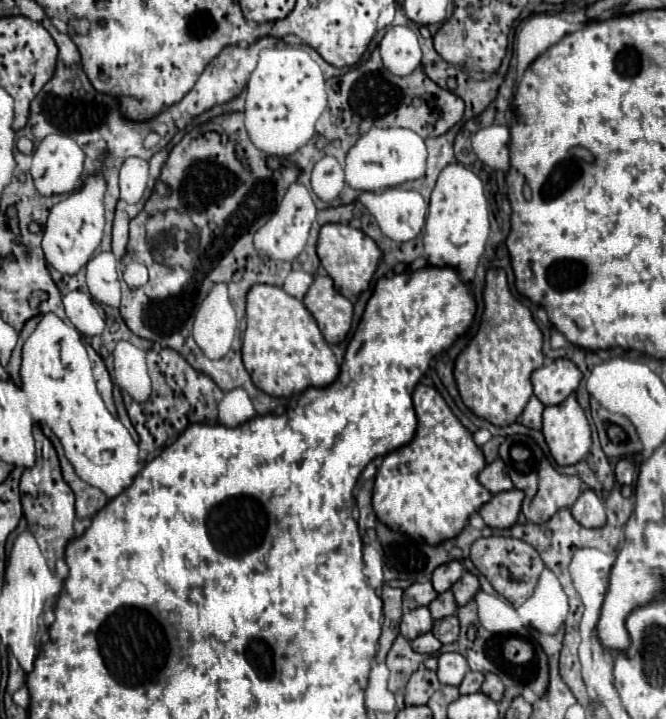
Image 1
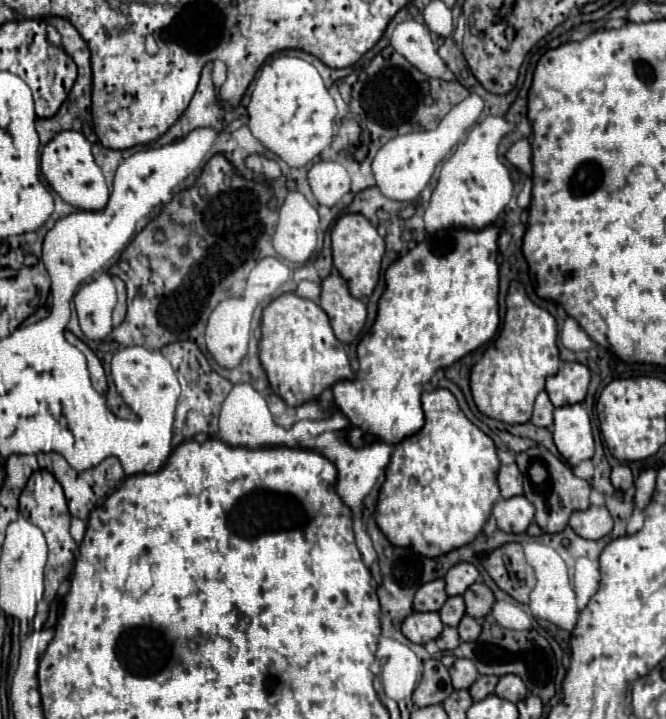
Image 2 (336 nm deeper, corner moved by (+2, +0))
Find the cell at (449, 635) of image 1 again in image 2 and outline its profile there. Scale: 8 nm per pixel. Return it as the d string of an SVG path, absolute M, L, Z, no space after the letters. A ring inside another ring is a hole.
M465 615L461 619L461 623L457 625L457 631L459 631L461 641L475 641L479 637L479 633L481 633L481 625L473 617Z

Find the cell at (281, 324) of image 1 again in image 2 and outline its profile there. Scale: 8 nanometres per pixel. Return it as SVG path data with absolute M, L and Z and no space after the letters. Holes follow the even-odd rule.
M285 293L263 309L259 359L273 393L291 407L315 399L337 381L353 379L343 343L337 341L327 313L317 303L295 293Z

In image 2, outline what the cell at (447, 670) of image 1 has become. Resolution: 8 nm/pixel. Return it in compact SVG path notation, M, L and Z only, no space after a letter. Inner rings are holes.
M455 659L455 663L449 667L449 673L451 673L455 689L469 689L479 677L475 663L467 659Z

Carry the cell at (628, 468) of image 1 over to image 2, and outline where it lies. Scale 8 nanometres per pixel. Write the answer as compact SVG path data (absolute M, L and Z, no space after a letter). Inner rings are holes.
M617 465L613 467L611 471L611 483L617 491L625 493L627 489L633 487L633 475L631 475L631 469L627 465Z

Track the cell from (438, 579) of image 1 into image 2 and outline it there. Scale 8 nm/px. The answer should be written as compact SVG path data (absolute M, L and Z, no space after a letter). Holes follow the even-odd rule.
M457 563L445 575L445 591L449 595L463 595L469 585L479 577L479 571L471 563Z

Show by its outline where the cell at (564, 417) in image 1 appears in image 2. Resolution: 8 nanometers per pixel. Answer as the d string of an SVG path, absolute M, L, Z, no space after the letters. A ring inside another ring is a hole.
M581 403L557 407L553 417L553 439L563 459L573 467L591 459L595 443L585 407Z

